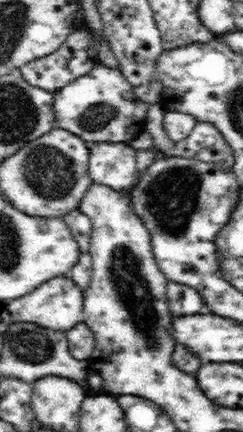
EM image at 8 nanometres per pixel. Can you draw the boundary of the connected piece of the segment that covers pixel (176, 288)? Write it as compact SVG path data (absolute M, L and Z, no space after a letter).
M172 282L168 286L168 295L170 295L172 313L176 317L210 313L208 299L192 286Z

